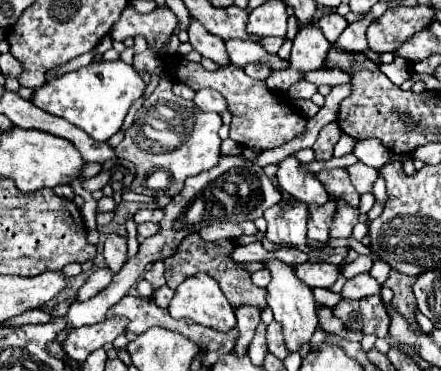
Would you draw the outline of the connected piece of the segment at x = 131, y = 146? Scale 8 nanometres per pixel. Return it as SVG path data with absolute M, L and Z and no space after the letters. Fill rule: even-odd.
M162 79L160 85L156 87L156 91L144 101L144 105L136 111L136 117L134 117L134 123L132 127L126 131L124 135L124 141L114 147L114 153L118 159L124 159L124 161L130 161L134 165L134 181L132 181L132 191L134 193L144 193L144 195L152 195L152 191L156 195L166 195L166 197L174 197L182 191L184 187L184 181L190 177L190 175L198 175L200 171L206 171L206 169L212 169L218 159L220 159L220 137L218 137L218 129L222 125L222 119L218 113L204 113L204 111L198 111L198 107L194 107L192 101L186 101L182 97L176 97L172 93L172 83ZM154 171L166 171L168 173L168 185L164 189L146 189L146 181L148 177L154 173Z

